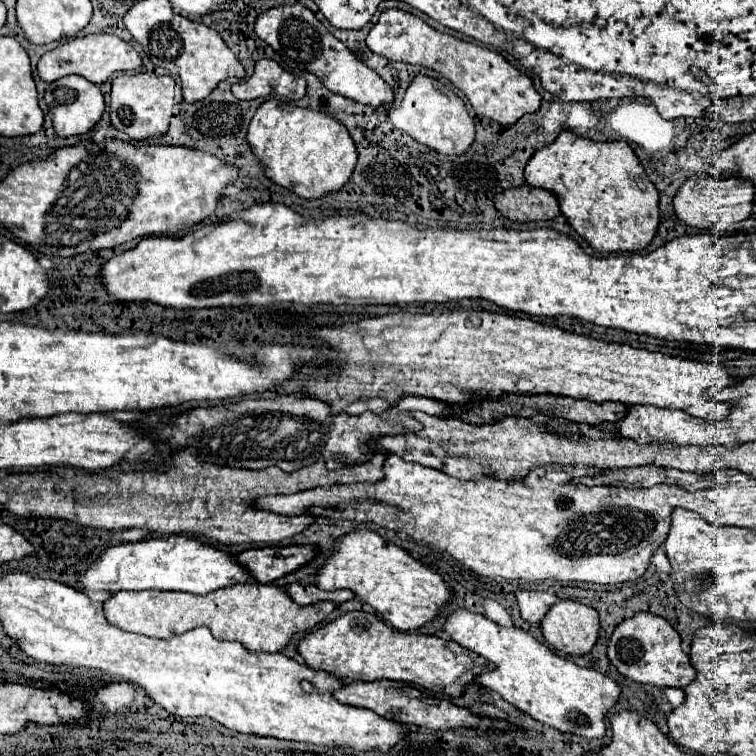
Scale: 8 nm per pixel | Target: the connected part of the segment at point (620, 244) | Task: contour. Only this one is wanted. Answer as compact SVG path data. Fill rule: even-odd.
M564 130L552 144L540 148L530 158L524 176L530 186L556 194L570 226L598 252L644 250L658 230L658 190L624 140L594 142Z

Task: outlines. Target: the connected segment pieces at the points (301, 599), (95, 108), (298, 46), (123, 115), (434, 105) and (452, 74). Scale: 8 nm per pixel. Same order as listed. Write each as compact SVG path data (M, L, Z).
M368 528L354 530L336 540L332 554L316 570L314 584L286 584L284 592L288 592L290 598L300 606L316 604L320 600L332 600L340 604L352 600L356 594L364 604L370 604L382 616L382 620L396 630L416 630L424 626L438 614L438 608L452 598L450 588L436 572L426 568L422 562L414 560L406 550L402 550L394 542Z
M66 76L58 78L56 82L50 82L44 94L44 100L52 112L52 124L58 136L74 136L74 134L86 134L102 116L104 112L104 96L100 88L86 78L80 76Z
M296 2L292 6L274 6L262 12L256 20L254 32L258 38L262 38L266 44L274 48L274 52L282 58L284 66L292 74L304 74L314 72L328 90L342 94L346 98L352 98L360 104L370 106L388 106L394 100L392 88L372 70L370 66L364 66L338 38L334 38L326 26L314 16L312 10L308 10L304 4Z
M148 72L118 74L110 92L110 120L116 130L126 132L134 140L144 140L156 134L164 134L170 124L174 106L174 78L156 76Z
M418 74L410 82L402 102L398 106L390 106L388 114L396 128L404 130L420 144L432 150L438 150L442 154L450 154L450 156L464 154L470 148L470 144L474 142L474 120L470 118L462 98L458 98L440 80L430 78L430 76Z
M388 8L380 14L378 22L372 26L366 44L372 52L388 58L410 64L420 64L440 72L456 88L460 88L470 100L478 116L486 116L504 126L518 122L524 114L536 112L540 108L540 94L536 92L532 80L520 74L512 64L508 64L498 52L482 48L472 42L458 40L456 36L444 34L422 22L418 16L400 10Z

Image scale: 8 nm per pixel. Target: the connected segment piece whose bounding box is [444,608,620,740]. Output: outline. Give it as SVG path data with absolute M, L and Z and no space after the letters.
M464 608L446 616L444 632L460 646L474 650L494 664L492 672L480 674L476 680L498 692L518 710L560 732L572 732L588 740L604 736L604 716L618 700L620 686L602 672L576 666L572 660L556 656L546 644L538 642L522 628L500 626L482 614L474 614Z

